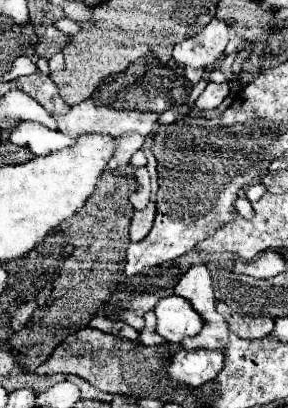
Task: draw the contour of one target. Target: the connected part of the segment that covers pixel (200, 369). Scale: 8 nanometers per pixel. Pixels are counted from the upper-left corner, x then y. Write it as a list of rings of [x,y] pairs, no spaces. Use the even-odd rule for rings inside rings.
[[[181,349],[169,365],[171,367],[169,377],[177,383],[187,383],[191,387],[199,387],[205,381],[213,381],[219,375],[219,371],[223,369],[223,363],[225,363],[225,355],[221,351]]]

